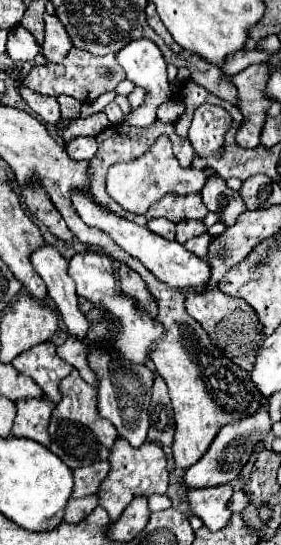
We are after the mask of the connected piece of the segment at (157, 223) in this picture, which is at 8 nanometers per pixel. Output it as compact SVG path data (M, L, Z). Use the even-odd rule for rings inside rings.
M154 218L146 226L148 226L148 230L152 230L154 234L158 234L158 236L162 236L166 240L174 240L174 236L176 236L176 224L170 222L170 220Z

